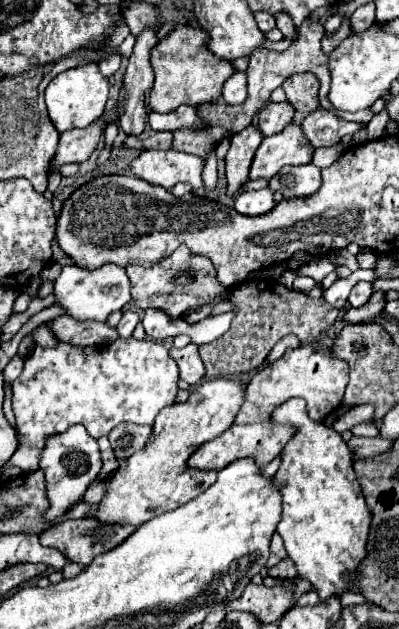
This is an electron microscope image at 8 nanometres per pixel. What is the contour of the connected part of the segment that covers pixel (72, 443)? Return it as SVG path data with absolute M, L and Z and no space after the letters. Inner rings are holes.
M72 424L68 432L62 432L60 436L50 436L44 444L44 452L40 454L40 468L46 474L46 496L50 500L46 518L54 520L56 516L62 516L72 504L82 502L82 494L88 484L98 476L100 466L102 458L98 442L88 436L82 424Z

